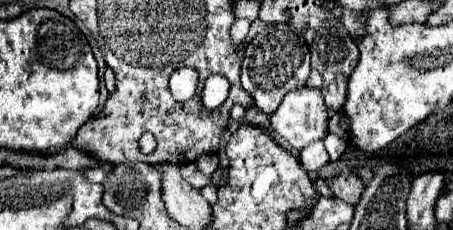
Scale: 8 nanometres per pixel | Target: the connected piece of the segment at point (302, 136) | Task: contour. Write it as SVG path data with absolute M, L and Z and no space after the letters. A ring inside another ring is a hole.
M308 86L290 90L272 114L270 124L296 150L322 140L328 134L328 108L322 92Z

